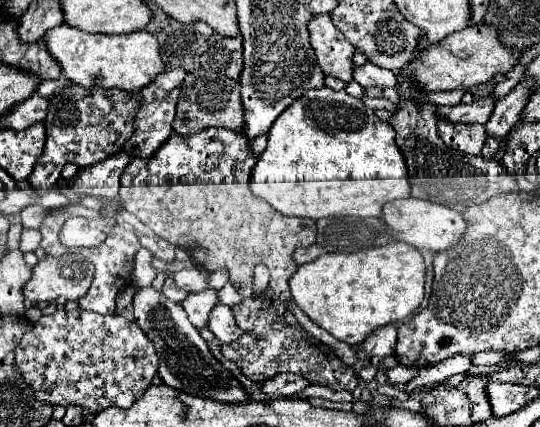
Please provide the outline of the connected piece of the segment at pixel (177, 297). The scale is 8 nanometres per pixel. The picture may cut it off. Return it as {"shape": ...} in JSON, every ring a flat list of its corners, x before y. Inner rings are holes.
{"shape":[[167,274,167,276,169,276,169,278,165,280,163,294,165,294,169,300,173,300,173,302,179,302,179,304,181,304,181,302,185,300,185,296,187,296,187,294,185,294,183,290,179,290,179,288,175,288,175,286,173,286,173,278,171,278,171,274]]}

